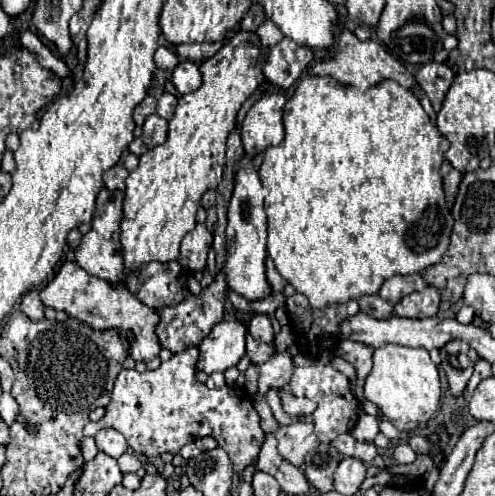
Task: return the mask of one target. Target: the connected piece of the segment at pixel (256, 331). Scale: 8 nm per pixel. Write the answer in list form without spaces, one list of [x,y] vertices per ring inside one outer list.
[[[257,314],[249,320],[249,334],[259,340],[259,342],[267,342],[267,344],[273,344],[273,338],[275,338],[275,332],[273,332],[273,326],[271,326],[271,320],[265,316],[265,314]]]

